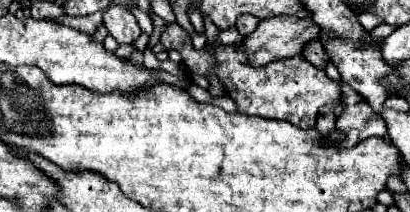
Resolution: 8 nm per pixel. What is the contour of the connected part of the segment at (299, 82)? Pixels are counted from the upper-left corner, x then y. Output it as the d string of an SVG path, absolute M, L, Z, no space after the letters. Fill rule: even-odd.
M167 25L167 29L161 33L161 45L165 47L165 51L175 49L181 53L183 65L191 79L197 75L215 75L221 83L223 93L235 101L237 111L243 115L281 119L301 129L313 129L317 111L323 105L343 105L339 83L331 81L325 71L313 67L305 57L299 55L285 61L273 61L273 65L265 65L265 69L253 69L245 61L245 51L241 49L241 45L217 45L211 51L209 47L197 51L191 45L189 33L179 25Z

